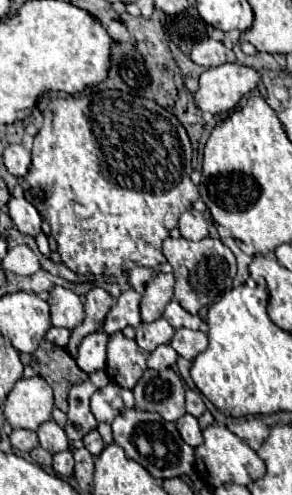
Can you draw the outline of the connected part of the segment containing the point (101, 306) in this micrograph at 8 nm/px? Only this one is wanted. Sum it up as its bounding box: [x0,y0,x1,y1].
[66,287,114,357]

